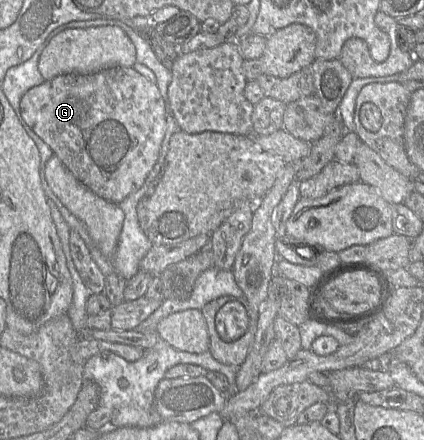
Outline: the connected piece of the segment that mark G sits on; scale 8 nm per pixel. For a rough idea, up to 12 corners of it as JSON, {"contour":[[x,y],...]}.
{"contour":[[132,67],[56,76],[20,101],[80,182],[116,204],[166,131]]}

